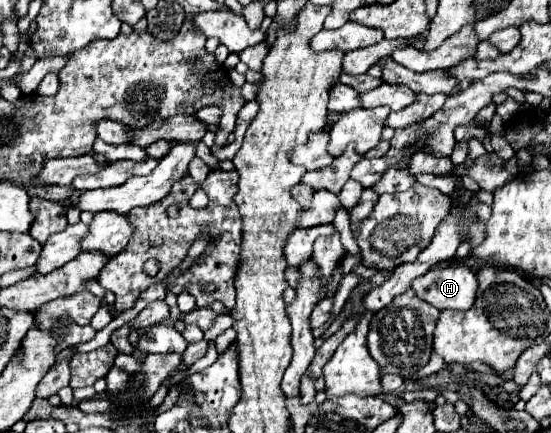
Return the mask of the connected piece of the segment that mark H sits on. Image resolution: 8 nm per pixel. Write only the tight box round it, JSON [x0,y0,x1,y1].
[413,265,477,311]

